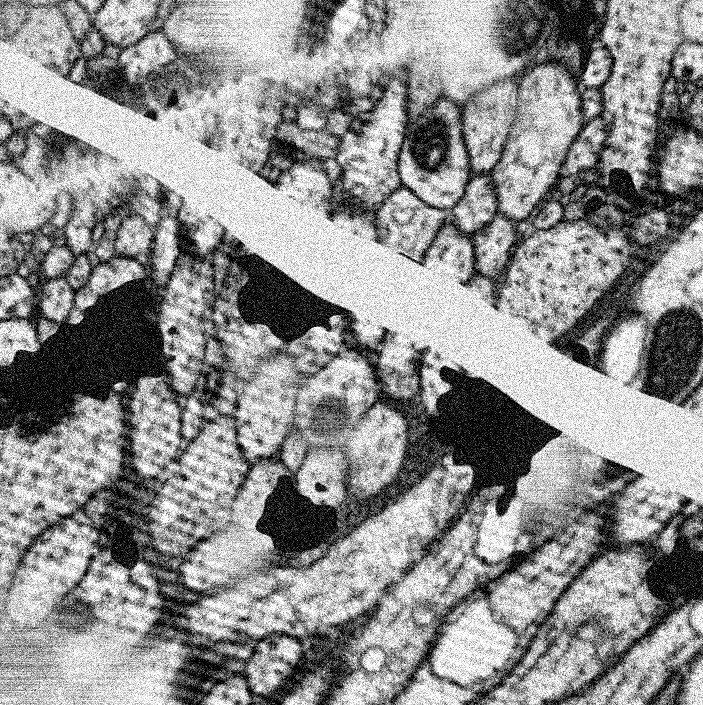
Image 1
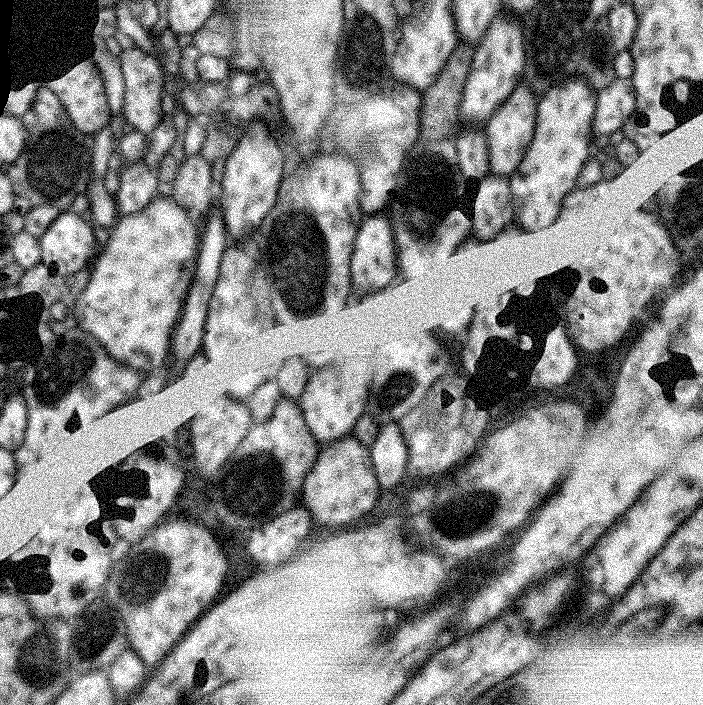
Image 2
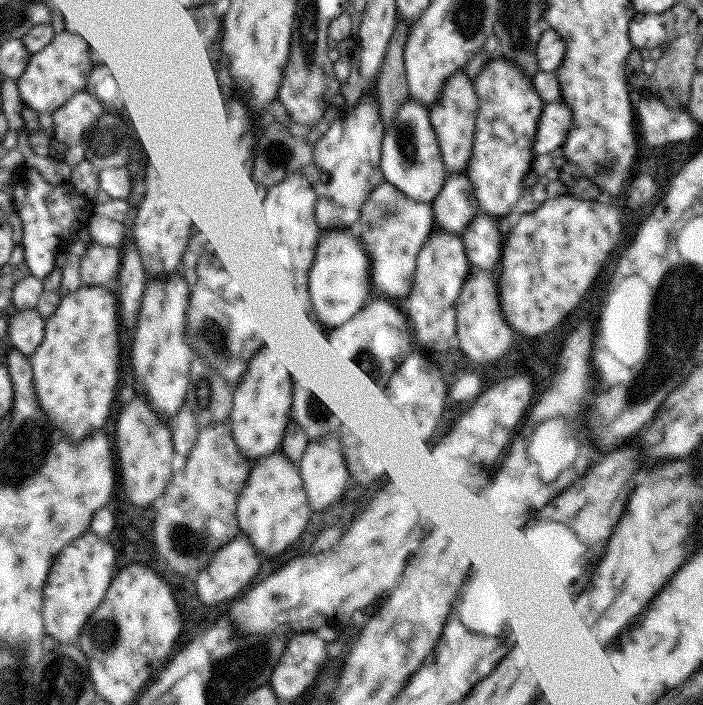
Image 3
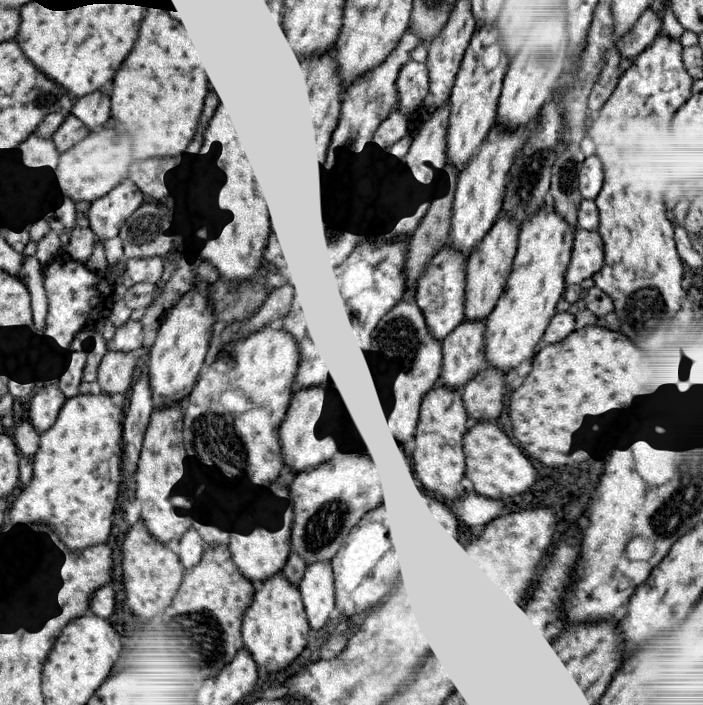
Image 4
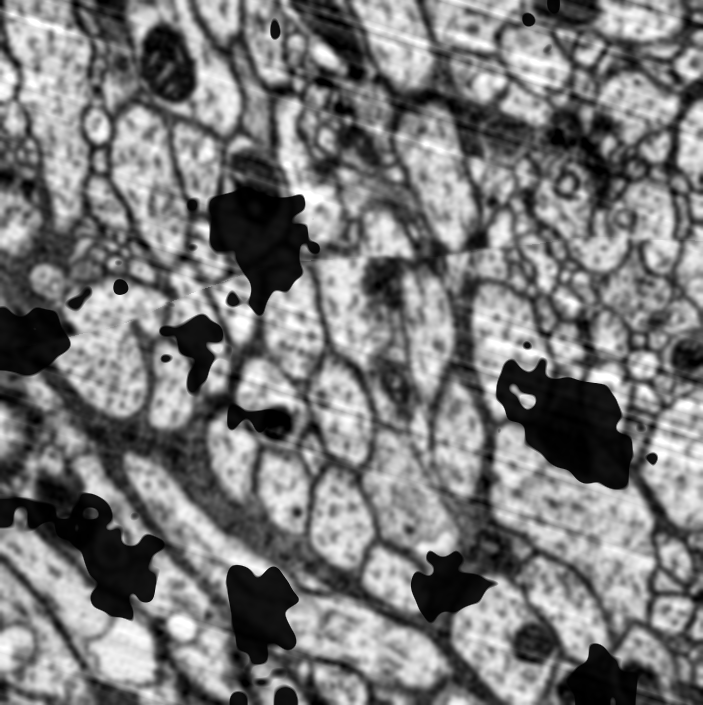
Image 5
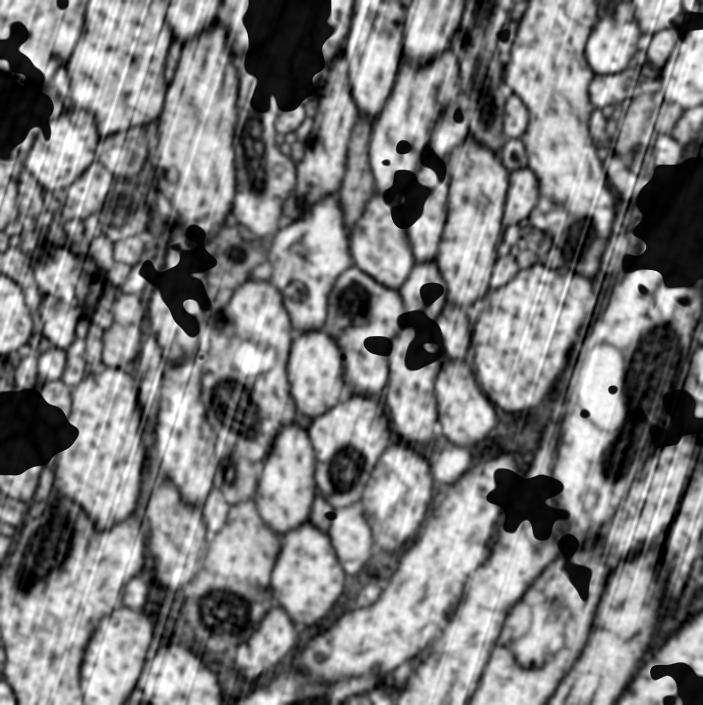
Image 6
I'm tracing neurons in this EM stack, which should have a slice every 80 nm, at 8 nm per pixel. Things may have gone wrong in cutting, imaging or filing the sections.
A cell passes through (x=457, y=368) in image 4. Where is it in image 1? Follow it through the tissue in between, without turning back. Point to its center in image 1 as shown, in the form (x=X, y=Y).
(x=479, y=204)

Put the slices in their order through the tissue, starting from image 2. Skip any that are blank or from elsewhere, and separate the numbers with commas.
2, 4, 6, 3, 1, 5

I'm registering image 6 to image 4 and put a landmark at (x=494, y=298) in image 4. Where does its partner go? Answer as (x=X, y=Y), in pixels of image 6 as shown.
(x=436, y=252)

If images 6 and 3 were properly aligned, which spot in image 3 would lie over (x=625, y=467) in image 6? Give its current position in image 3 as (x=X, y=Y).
(x=644, y=400)

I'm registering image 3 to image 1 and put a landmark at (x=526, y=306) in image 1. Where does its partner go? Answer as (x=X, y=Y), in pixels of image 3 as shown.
(x=528, y=286)

